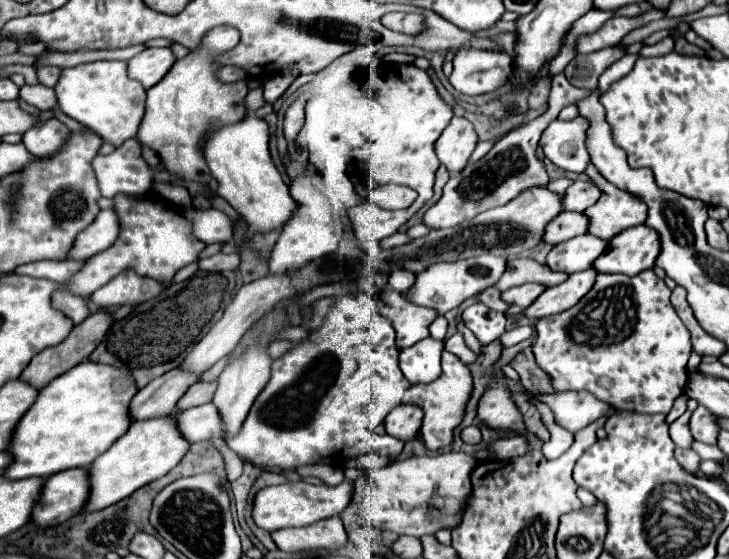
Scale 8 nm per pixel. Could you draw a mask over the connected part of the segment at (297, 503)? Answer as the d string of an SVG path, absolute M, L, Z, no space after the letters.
M304 481L272 485L272 487L264 487L256 493L254 507L252 507L252 519L260 529L264 529L268 533L278 531L278 529L286 529L286 527L306 527L306 525L312 525L316 521L340 515L346 509L346 505L350 503L350 497L352 497L352 483L350 481L344 481L336 487L310 485Z

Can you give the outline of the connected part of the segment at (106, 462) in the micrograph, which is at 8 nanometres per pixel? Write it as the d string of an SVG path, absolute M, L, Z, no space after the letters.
M178 411L158 419L134 421L128 433L122 435L106 453L102 453L92 463L92 499L88 501L84 511L98 511L100 507L116 503L132 495L136 489L164 477L180 463L180 459L188 453L190 443L176 427L176 413Z

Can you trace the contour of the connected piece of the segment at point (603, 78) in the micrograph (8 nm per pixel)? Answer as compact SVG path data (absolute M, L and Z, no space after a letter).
M636 53L636 55L624 55L622 59L618 59L614 65L610 65L602 75L600 75L600 81L598 81L598 87L600 87L600 91L604 93L608 87L610 87L610 83L612 81L618 81L618 79L622 79L632 67L634 67L634 63L636 63L636 59L638 59L640 55Z

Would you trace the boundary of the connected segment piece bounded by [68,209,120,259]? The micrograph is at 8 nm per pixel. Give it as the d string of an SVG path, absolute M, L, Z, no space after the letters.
M104 209L98 213L92 227L86 227L76 237L76 247L72 247L72 255L68 259L88 259L98 251L108 249L120 235L120 223L114 209Z

